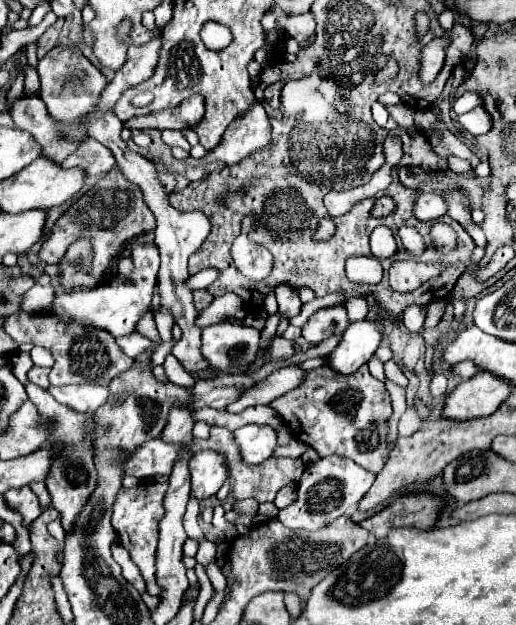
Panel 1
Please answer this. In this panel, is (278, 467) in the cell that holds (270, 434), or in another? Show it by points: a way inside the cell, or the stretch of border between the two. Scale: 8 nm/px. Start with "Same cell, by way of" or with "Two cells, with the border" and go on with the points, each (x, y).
Two cells, with the border (233, 431), (236, 442), (240, 447), (243, 461), (252, 464), (262, 464), (262, 462), (273, 456)

